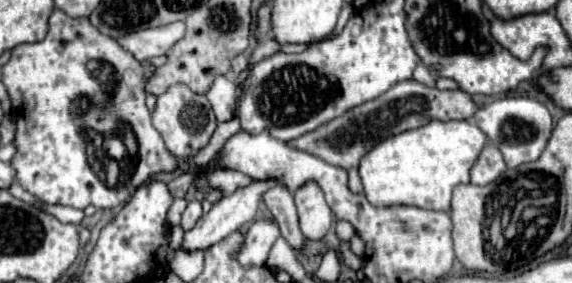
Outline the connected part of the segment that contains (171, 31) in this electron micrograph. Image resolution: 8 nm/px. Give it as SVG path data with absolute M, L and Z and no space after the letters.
M173 22L161 28L147 28L141 32L131 32L129 36L117 38L117 44L125 48L127 52L133 52L137 60L147 60L153 56L163 56L177 40L183 38L185 24L183 22Z

